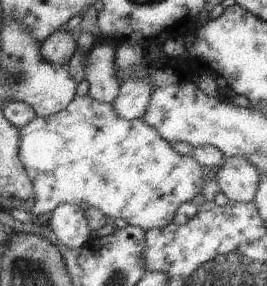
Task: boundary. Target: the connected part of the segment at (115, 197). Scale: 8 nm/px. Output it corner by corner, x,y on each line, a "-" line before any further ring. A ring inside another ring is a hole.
76,95
74,101
66,107
64,111
50,117
36,117
28,126
22,127
20,130
20,152
19,159
27,169
28,176
31,177
32,183
35,185
35,205
30,209
37,217
54,212
59,206
63,205
78,205
80,203
86,206
94,207
96,211
104,213
104,217
124,220
128,226
140,227
142,231
151,231
156,228
168,227
173,224
176,213
184,203
193,203
198,195
202,195
202,190
212,186
213,181
217,184
220,181
220,169
222,164
217,167
205,167
198,162
192,155
180,155
172,149
172,144
168,143
166,139
154,127
150,127
144,119
128,120
124,119
116,111
113,103
100,103
99,100
94,99
92,95

